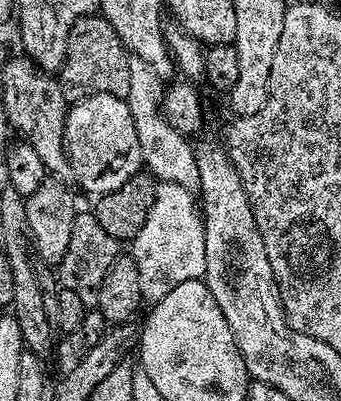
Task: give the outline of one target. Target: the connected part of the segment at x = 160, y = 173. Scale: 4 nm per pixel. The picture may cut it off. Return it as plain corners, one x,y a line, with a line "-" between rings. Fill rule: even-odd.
130,56
128,66
128,94
126,105
132,110
136,122
136,138
140,138
140,150
145,171
159,181
168,184
179,184
191,190
200,185
200,170
196,166
196,148
190,145
187,137
180,130
170,125
165,112
162,111
162,100
166,96
167,85
139,56

